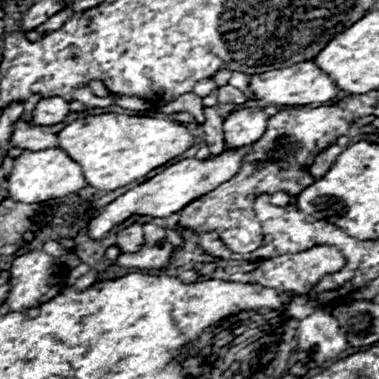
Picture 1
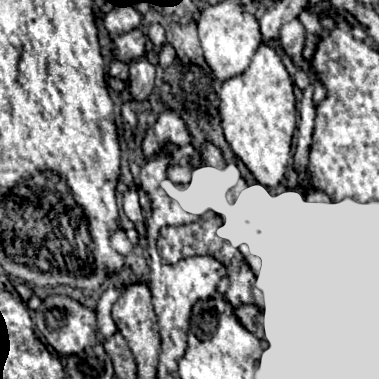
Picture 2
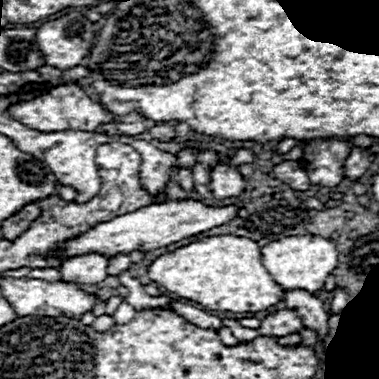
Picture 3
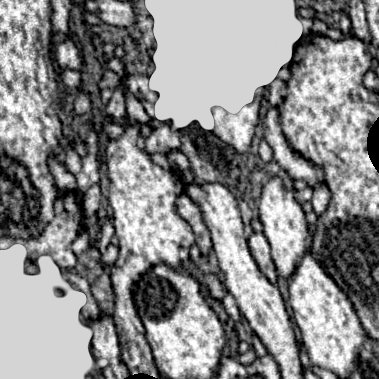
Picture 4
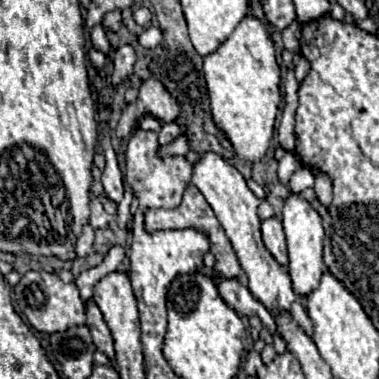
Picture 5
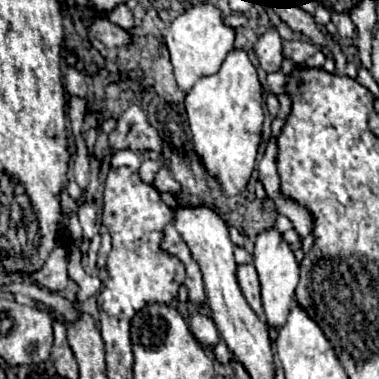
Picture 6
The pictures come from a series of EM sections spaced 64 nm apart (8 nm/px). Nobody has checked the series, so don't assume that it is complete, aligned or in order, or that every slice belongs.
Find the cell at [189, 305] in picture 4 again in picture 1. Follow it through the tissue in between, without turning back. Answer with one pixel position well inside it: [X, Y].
[369, 191]

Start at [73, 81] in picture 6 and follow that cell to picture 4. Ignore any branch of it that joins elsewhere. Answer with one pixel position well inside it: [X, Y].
[68, 56]

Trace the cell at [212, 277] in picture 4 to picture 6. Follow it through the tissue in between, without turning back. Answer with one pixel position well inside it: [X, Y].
[203, 326]

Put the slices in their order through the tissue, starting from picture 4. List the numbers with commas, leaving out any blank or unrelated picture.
4, 6, 5, 2, 3, 1

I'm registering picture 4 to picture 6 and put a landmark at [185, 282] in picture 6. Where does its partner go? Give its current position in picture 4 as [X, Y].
[193, 250]

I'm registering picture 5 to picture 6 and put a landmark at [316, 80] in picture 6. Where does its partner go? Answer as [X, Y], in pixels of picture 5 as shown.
[334, 36]

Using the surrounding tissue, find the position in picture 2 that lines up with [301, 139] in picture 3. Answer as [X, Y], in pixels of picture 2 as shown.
[107, 73]

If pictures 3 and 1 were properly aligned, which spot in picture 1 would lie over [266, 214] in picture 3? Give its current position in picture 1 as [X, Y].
[83, 213]

